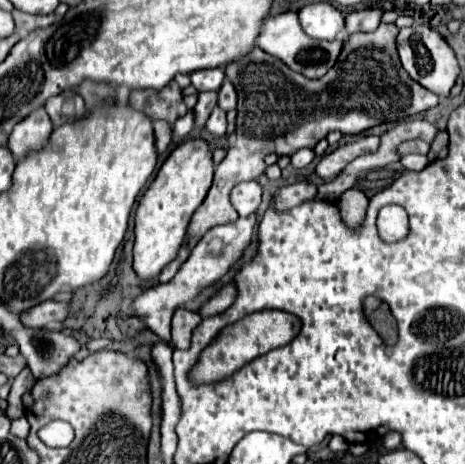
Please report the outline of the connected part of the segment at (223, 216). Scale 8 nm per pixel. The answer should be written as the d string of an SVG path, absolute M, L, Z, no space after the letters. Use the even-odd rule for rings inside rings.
M380 24L374 32L358 32L348 38L348 42L342 48L342 56L338 58L336 66L322 76L320 80L310 80L294 70L290 70L282 60L262 52L258 46L252 48L250 54L244 58L238 58L226 66L226 78L234 84L238 92L238 116L236 116L236 132L234 132L234 144L228 148L224 160L216 166L214 172L214 182L212 188L208 190L206 200L200 204L200 208L194 212L190 226L188 226L188 236L186 236L186 250L192 250L196 242L212 228L218 224L234 222L238 218L238 212L230 204L230 192L234 184L244 182L244 180L256 180L262 176L262 160L276 152L278 156L292 156L300 148L314 148L322 138L326 138L328 132L338 130L342 134L360 134L376 124L382 122L394 122L394 120L404 120L408 116L418 114L418 106L436 106L440 98L426 90L424 86L418 86L406 70L402 68L396 52L396 34L398 28L394 24Z

